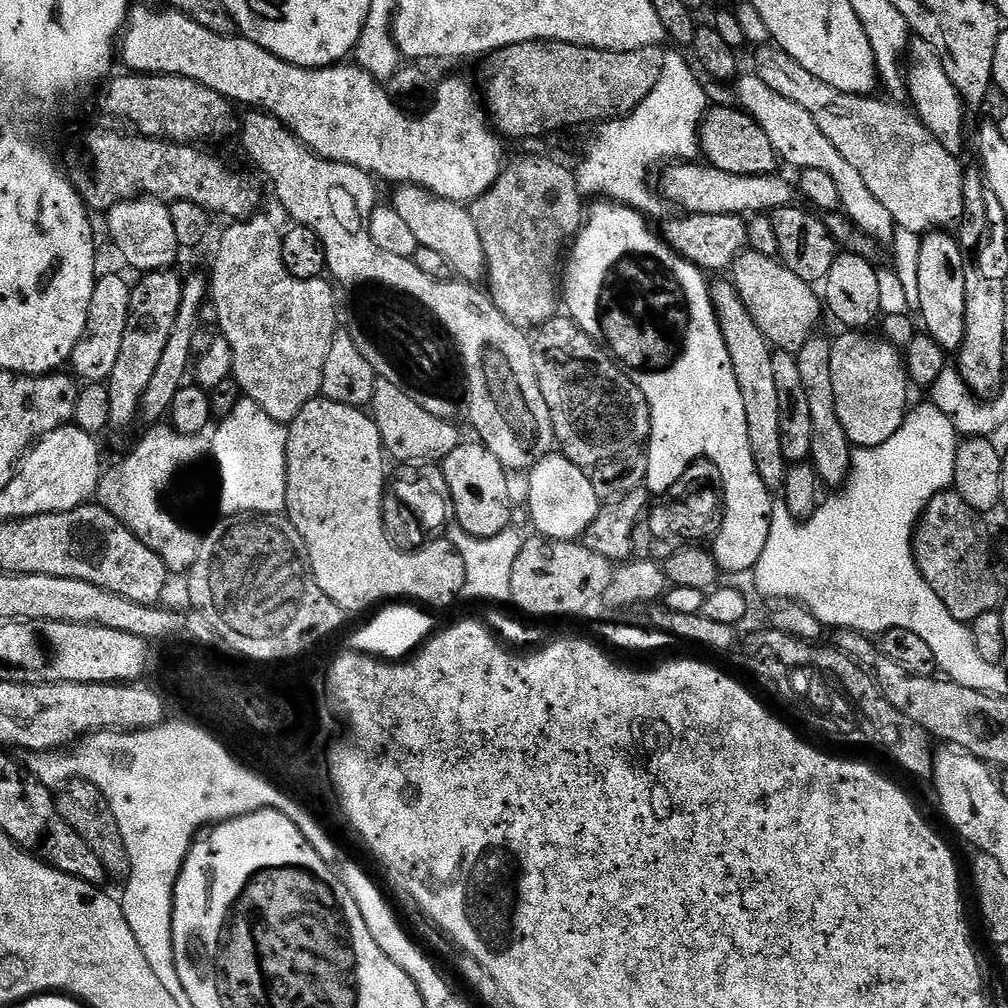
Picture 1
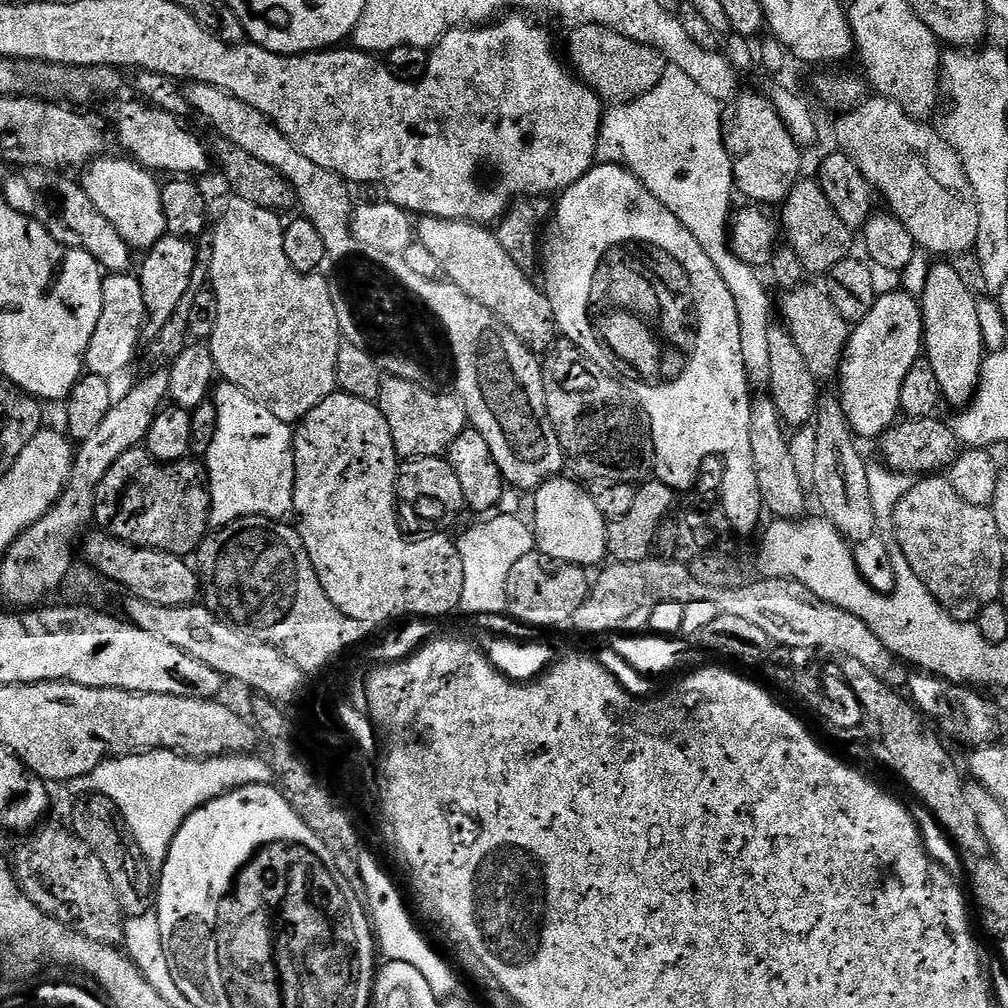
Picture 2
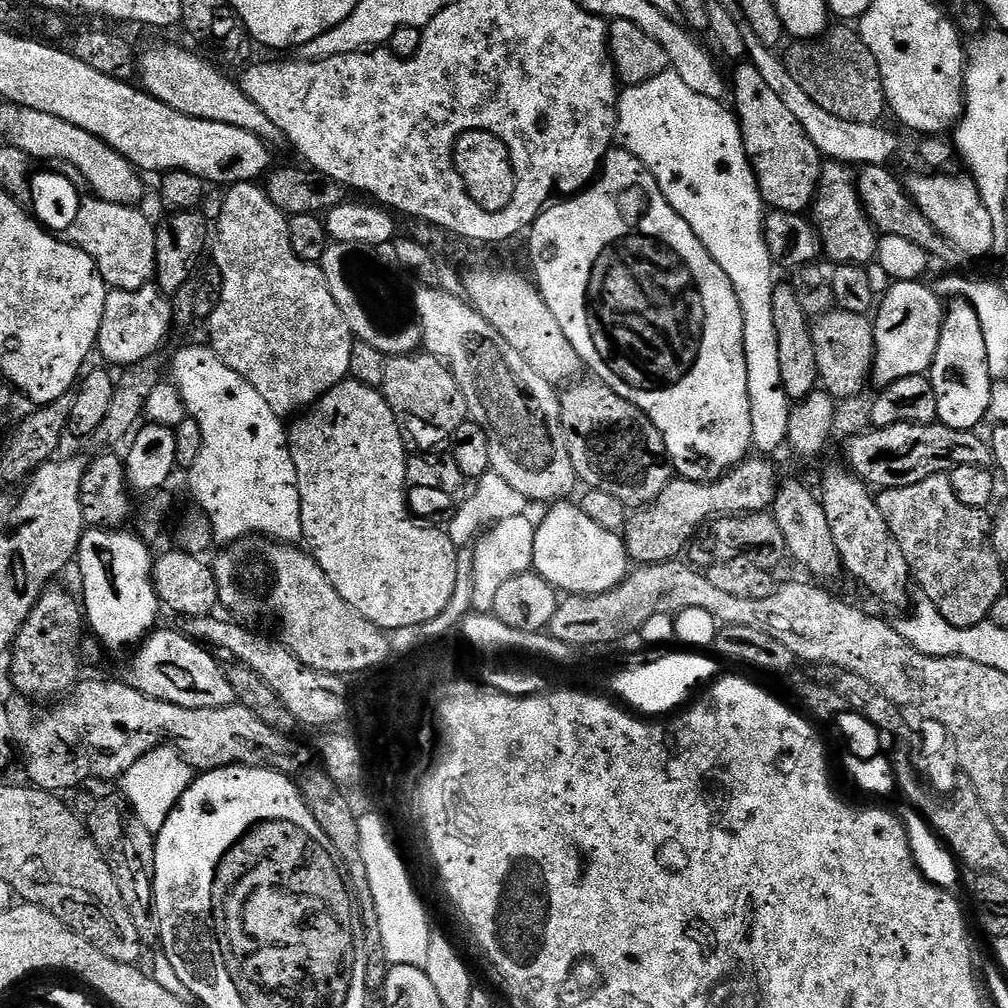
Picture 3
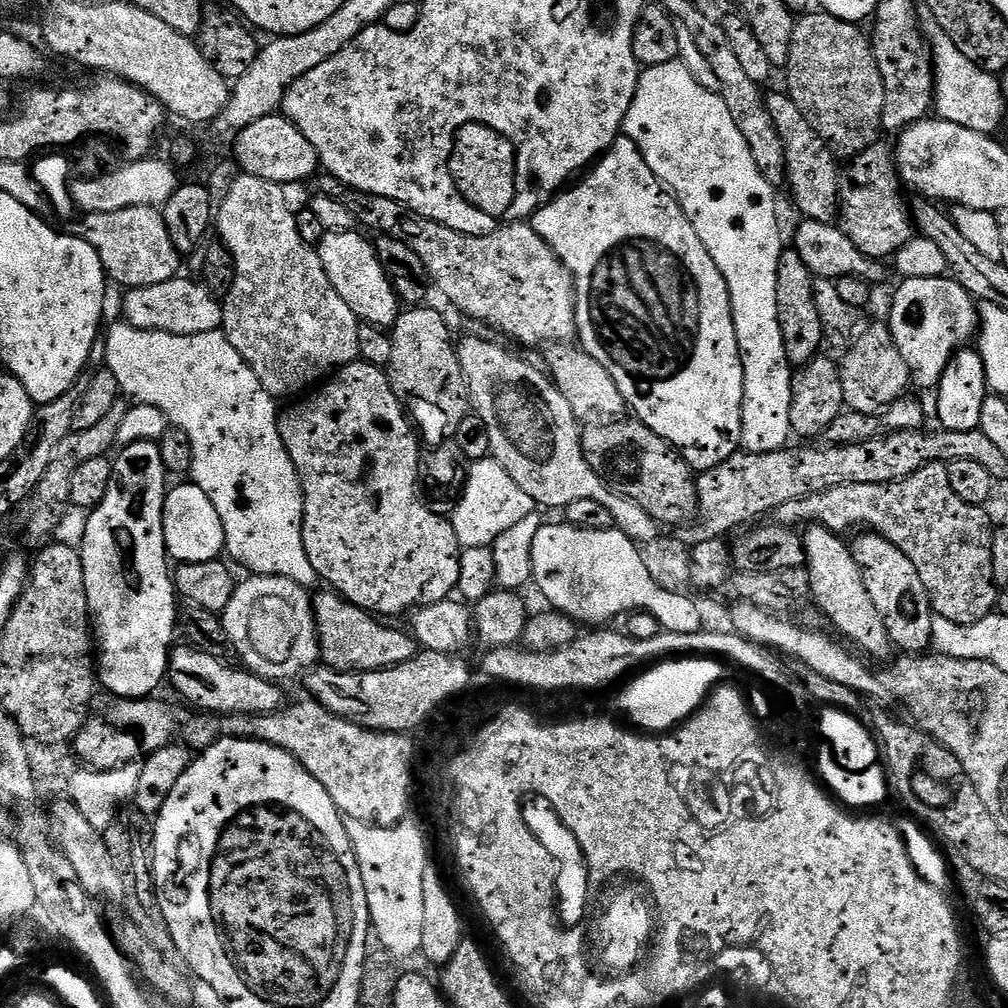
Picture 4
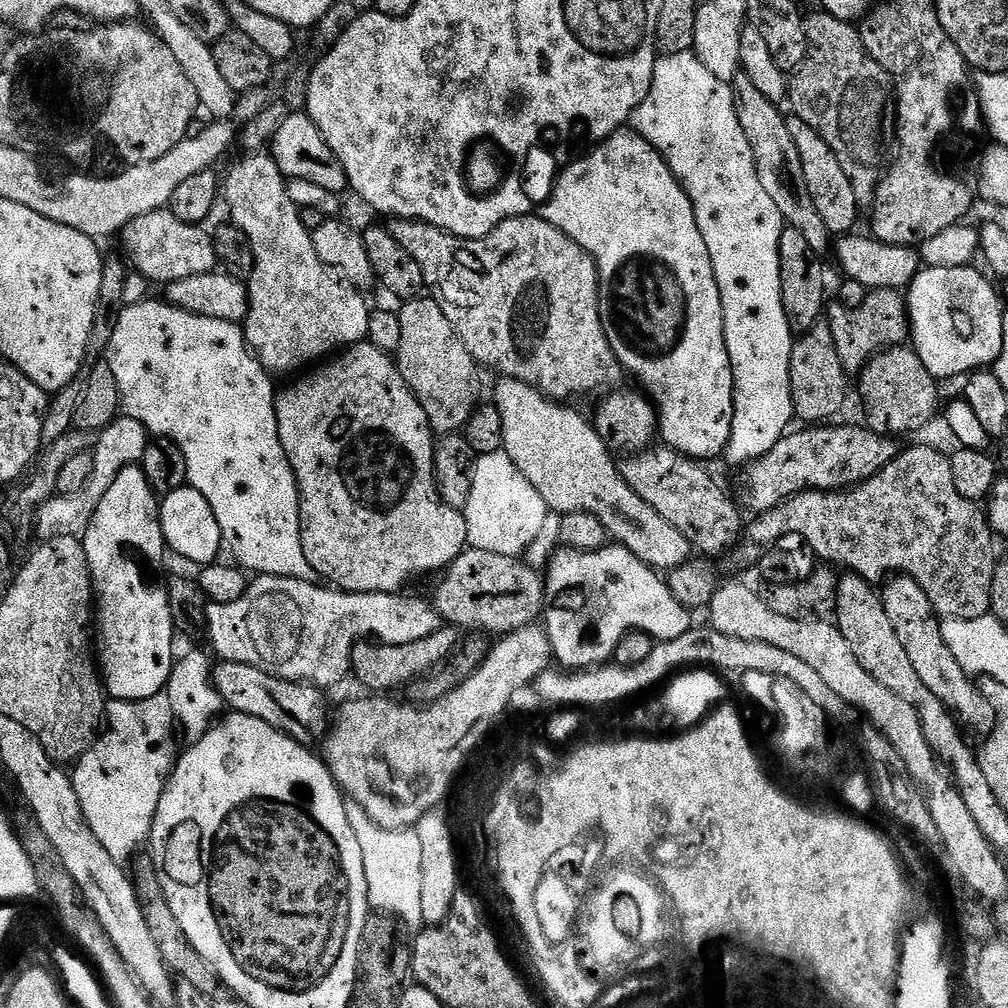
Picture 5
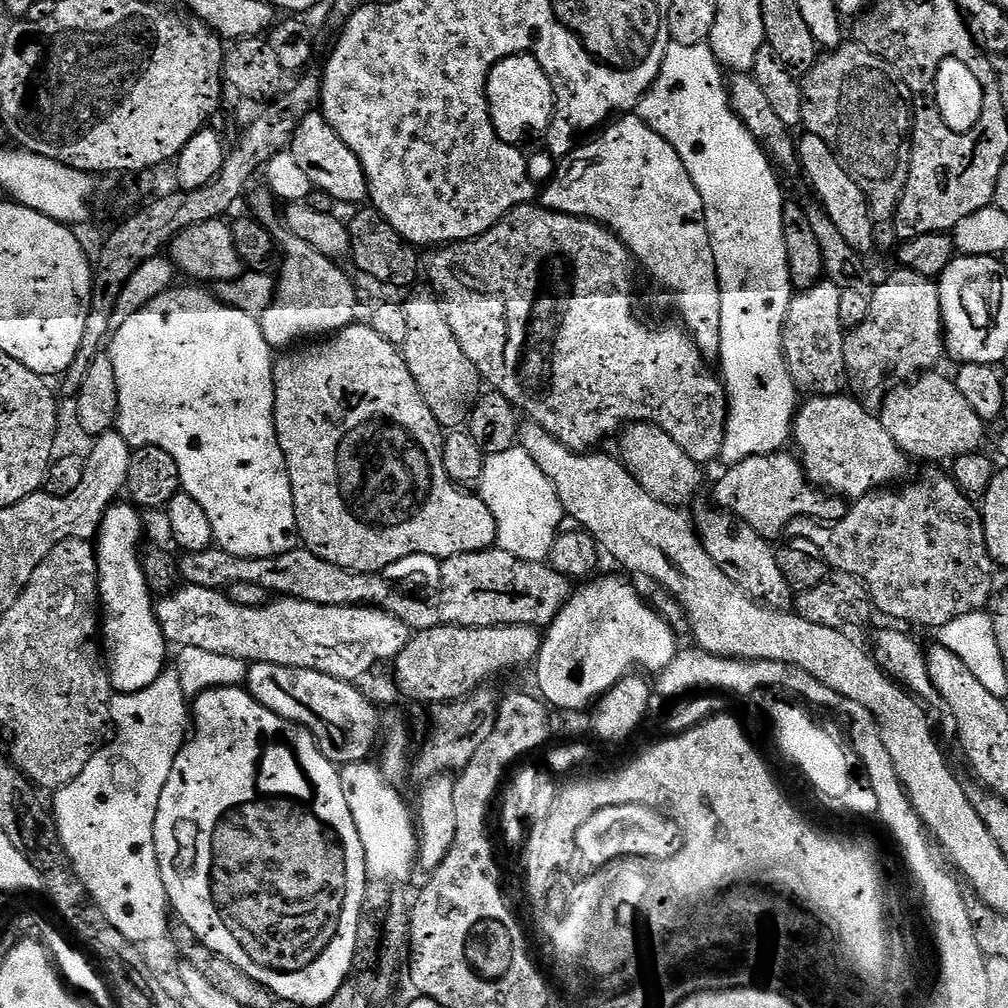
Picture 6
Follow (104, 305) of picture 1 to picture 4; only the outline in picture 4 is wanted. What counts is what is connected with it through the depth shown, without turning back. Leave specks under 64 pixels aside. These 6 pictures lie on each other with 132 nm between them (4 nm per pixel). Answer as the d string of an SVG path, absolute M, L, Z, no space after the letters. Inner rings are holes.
M167 280L158 282L154 286L145 288L133 288L125 291L124 296L124 316L127 323L132 324L135 328L141 328L147 332L169 332L170 334L206 334L207 332L221 331L224 322L224 305L218 299L217 293L208 289L207 284L192 280Z

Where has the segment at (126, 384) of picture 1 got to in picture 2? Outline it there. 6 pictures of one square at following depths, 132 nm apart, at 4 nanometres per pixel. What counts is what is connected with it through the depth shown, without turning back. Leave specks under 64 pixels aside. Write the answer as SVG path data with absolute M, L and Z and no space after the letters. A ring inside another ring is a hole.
M166 234L152 248L143 253L138 279L142 286L142 302L146 317L143 331L149 337L156 336L178 310L182 298L193 291L192 275L196 272L196 244L186 237L174 237Z

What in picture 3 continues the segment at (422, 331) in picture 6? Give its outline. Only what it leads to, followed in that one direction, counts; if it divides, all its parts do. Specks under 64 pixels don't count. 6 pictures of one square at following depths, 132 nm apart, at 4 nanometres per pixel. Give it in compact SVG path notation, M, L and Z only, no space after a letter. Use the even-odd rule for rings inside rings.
M428 350L407 354L392 354L386 362L386 378L380 388L386 402L392 407L407 439L417 444L420 450L436 450L453 439L464 421L469 419L466 398L448 365L439 356Z

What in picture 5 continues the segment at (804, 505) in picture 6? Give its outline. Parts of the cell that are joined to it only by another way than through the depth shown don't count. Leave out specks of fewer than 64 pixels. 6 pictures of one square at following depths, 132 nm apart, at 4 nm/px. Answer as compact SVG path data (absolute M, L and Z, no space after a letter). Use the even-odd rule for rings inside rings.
M833 423L831 426L804 426L801 432L789 431L762 458L743 465L738 500L752 514L774 510L786 498L799 492L839 492L877 476L902 448L891 435L873 432L867 426Z

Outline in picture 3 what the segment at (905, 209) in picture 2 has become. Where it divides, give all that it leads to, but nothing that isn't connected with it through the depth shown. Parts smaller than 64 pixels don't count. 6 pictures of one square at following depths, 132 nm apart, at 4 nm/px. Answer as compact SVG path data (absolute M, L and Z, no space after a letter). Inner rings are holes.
M936 170L932 176L912 176L906 180L906 187L913 202L930 218L930 222L940 235L945 236L957 250L968 256L984 256L994 249L994 222L990 222L990 210L978 194L978 186L971 175L944 176L943 171Z

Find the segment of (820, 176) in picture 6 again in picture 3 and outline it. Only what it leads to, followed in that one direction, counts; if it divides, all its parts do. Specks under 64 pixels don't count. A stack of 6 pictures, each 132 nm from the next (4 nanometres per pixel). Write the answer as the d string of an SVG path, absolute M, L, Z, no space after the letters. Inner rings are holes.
M740 62L730 72L730 96L736 99L734 115L740 121L740 133L748 160L760 187L760 197L769 209L778 212L807 213L820 184L820 151L810 142L802 122L790 114L782 98L762 78L751 62Z

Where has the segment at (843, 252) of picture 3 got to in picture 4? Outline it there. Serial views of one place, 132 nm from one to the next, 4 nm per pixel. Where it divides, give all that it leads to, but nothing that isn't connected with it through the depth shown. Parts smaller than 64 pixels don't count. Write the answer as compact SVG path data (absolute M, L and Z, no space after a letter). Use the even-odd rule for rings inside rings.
M881 146L867 148L847 161L848 165L840 168L838 178L838 194L840 195L840 211L838 227L866 254L871 260L881 262L895 257L906 242L914 235L914 225L909 205L904 204L904 196L900 193L902 181L896 170L896 162L891 151Z

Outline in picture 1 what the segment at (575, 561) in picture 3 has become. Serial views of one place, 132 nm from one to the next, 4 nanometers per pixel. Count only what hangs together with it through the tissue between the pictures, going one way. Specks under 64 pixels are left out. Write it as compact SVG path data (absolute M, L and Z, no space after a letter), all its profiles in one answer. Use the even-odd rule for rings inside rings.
M550 454L530 469L526 479L528 479L528 512L532 515L533 526L540 531L537 533L549 540L579 541L602 507L600 499L594 494L591 475L585 469L574 466L574 462L567 460L563 454Z

